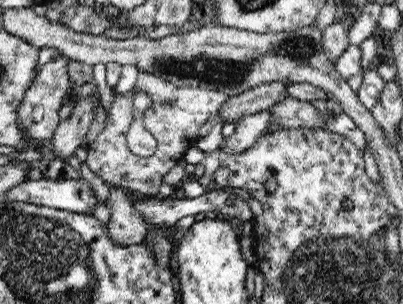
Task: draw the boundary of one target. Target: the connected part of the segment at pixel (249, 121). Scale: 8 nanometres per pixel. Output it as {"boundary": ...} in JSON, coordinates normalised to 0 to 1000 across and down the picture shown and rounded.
{"boundary":[[[665,362],[625,372],[625,378],[598,391],[583,405],[583,434],[571,451],[546,454],[543,487],[551,510],[598,503],[598,497],[618,490],[672,405],[677,405],[677,388],[672,388],[672,372]]]}

